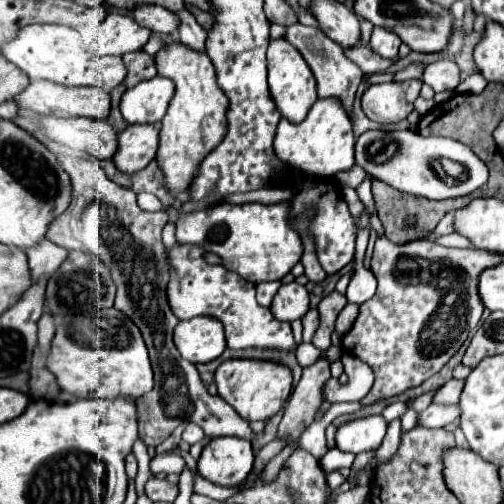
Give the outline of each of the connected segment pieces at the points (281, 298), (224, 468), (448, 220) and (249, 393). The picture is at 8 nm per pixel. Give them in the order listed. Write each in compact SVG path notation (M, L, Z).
M298 282L292 284L284 284L278 294L274 296L274 302L270 306L272 314L278 320L284 322L292 322L302 318L310 308L310 300L308 300L308 290L304 286L300 286Z
M236 436L214 438L198 458L198 474L216 486L240 486L254 466L254 452L248 440Z
M447 213L444 218L437 225L436 230L434 230L434 234L432 236L442 236L446 234L450 234L454 232L454 217L452 213Z
M250 358L224 360L216 370L218 396L226 400L244 420L268 420L278 414L292 392L292 370L286 364Z

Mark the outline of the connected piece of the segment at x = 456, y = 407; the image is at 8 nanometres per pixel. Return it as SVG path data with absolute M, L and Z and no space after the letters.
M430 404L424 412L420 412L418 424L426 428L442 428L450 422L456 422L458 418L460 418L460 404L450 404L450 406Z

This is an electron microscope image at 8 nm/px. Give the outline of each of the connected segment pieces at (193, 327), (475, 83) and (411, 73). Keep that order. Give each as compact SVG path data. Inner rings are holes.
M192 318L178 322L174 330L174 344L182 358L192 364L206 364L216 360L224 348L224 328L216 318Z
M472 74L466 80L460 82L460 86L456 88L458 94L480 94L486 88L486 78L482 74Z
M410 64L408 68L396 72L394 80L400 82L400 80L406 80L406 78L420 78L420 76L422 76L422 64Z

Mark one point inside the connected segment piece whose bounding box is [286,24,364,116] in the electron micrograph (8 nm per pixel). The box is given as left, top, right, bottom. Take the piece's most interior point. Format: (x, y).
(337, 77)

